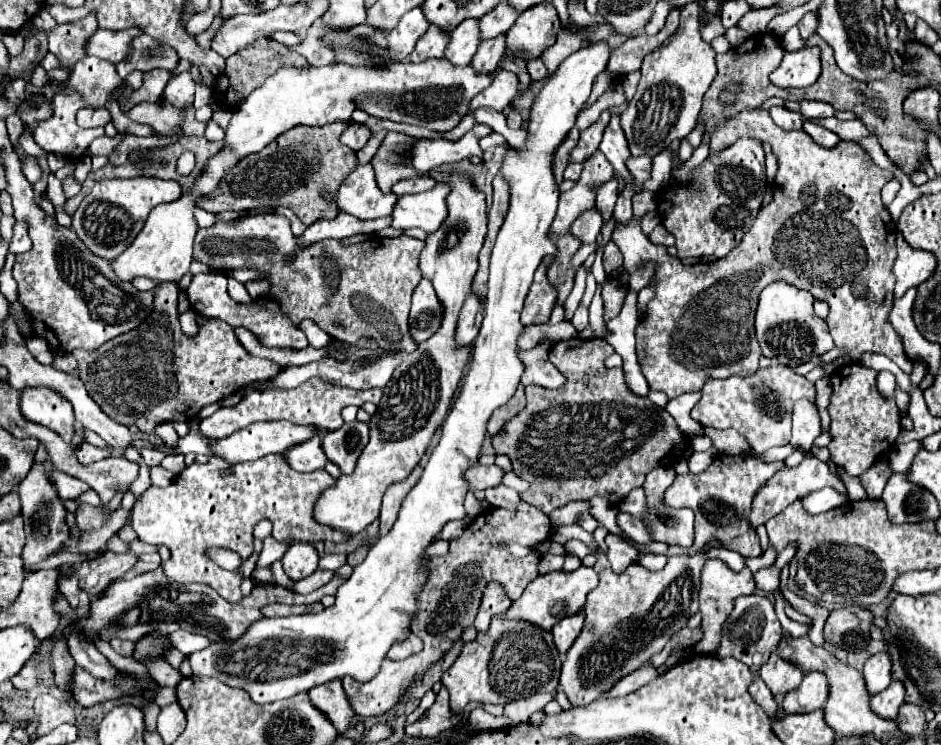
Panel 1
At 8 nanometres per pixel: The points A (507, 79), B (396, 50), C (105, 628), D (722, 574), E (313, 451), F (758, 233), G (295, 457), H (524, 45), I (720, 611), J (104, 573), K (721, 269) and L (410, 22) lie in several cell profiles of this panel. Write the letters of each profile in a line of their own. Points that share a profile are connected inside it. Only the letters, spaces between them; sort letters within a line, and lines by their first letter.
A
B L
C
D I
E G
F K
H
J

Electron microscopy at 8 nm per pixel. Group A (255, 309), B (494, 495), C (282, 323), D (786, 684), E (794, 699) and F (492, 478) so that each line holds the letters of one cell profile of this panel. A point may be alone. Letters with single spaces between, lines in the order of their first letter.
A C
B
D
E
F

